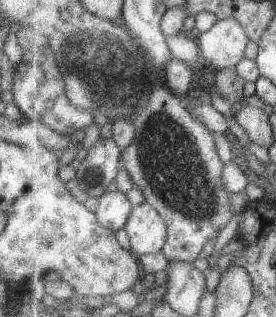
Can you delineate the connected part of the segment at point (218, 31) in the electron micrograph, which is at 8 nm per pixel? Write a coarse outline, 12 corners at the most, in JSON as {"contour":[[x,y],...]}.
{"contour":[[236,18],[196,33],[203,61],[217,70],[247,57],[250,36]]}

